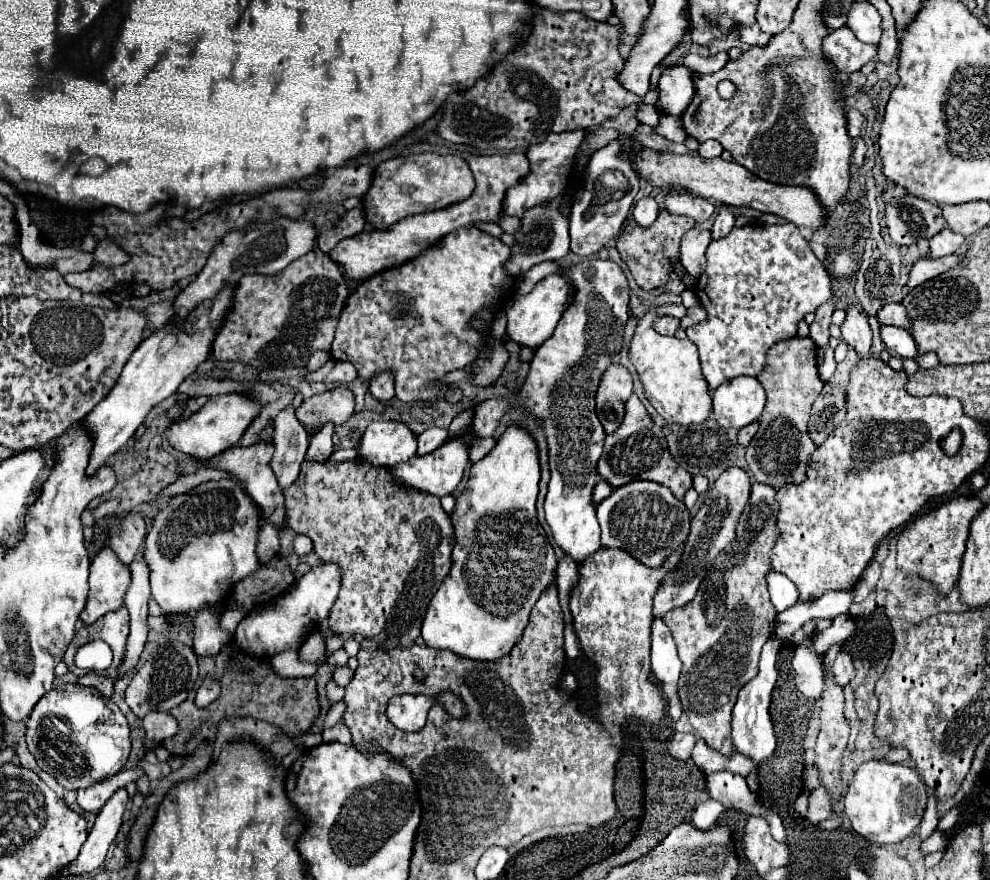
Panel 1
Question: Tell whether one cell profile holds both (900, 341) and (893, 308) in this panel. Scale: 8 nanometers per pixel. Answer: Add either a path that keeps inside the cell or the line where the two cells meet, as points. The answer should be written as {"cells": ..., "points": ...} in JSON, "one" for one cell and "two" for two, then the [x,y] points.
{"cells":"two","points":[[881,326],[898,326],[902,327],[902,329],[906,329],[906,331],[911,332]]}

